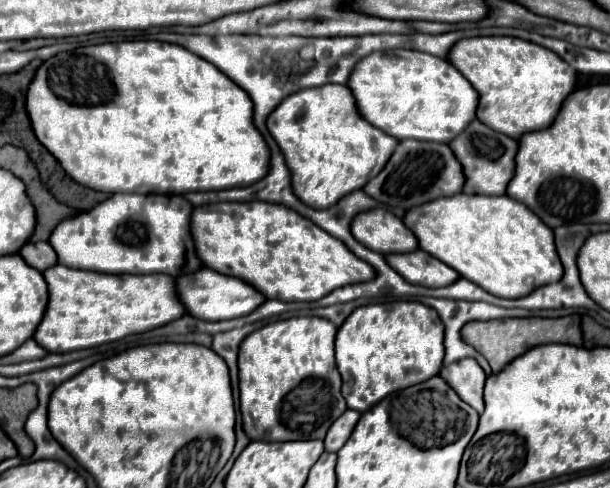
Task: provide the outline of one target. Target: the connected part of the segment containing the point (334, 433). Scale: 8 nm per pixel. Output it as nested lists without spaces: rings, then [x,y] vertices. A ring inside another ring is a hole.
[[[345,410],[345,414],[341,414],[341,418],[337,418],[337,422],[333,422],[333,426],[329,428],[327,436],[325,436],[325,450],[327,452],[339,452],[341,446],[349,440],[355,424],[359,422],[361,412],[357,410]]]

